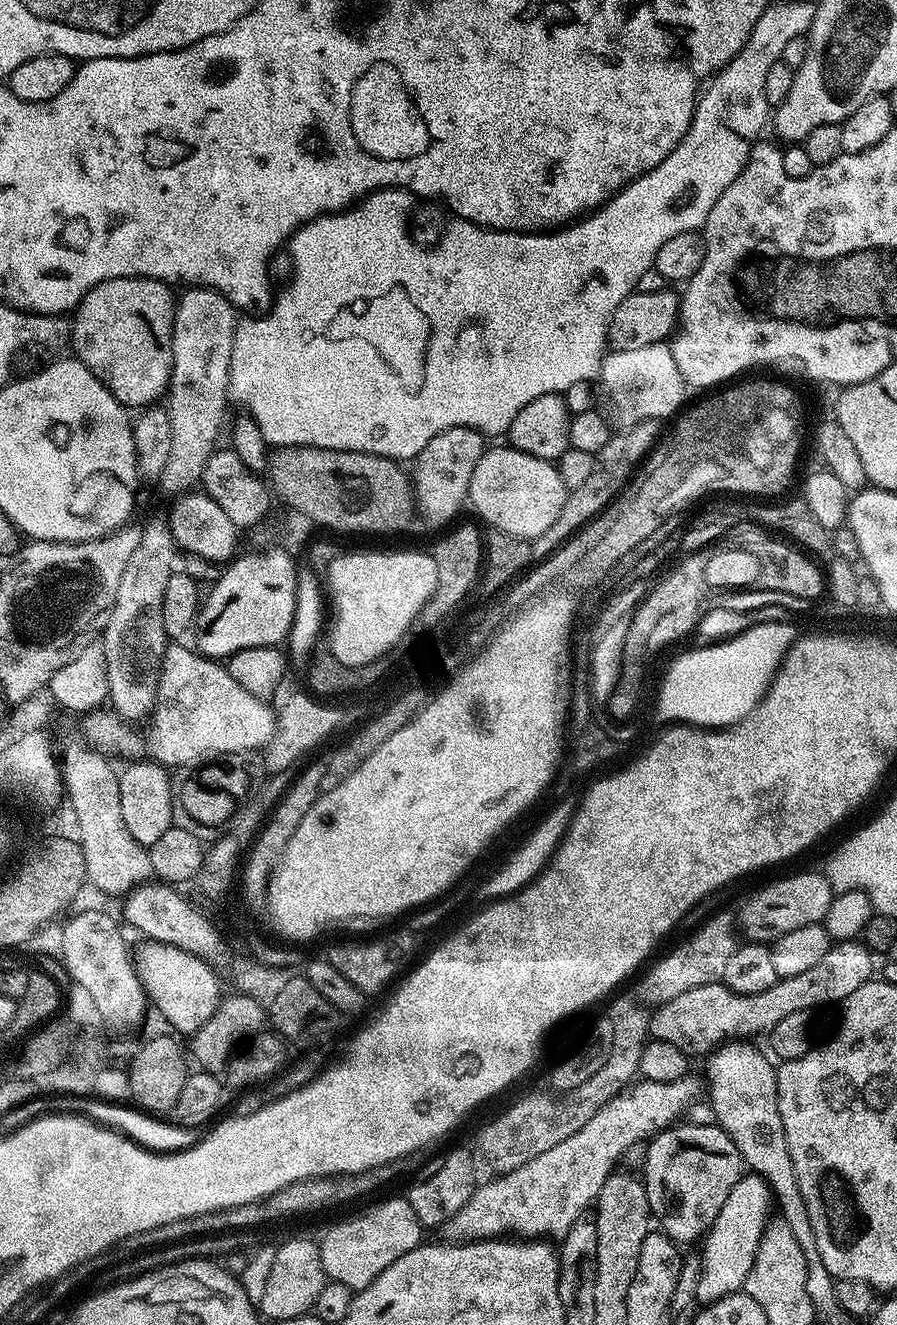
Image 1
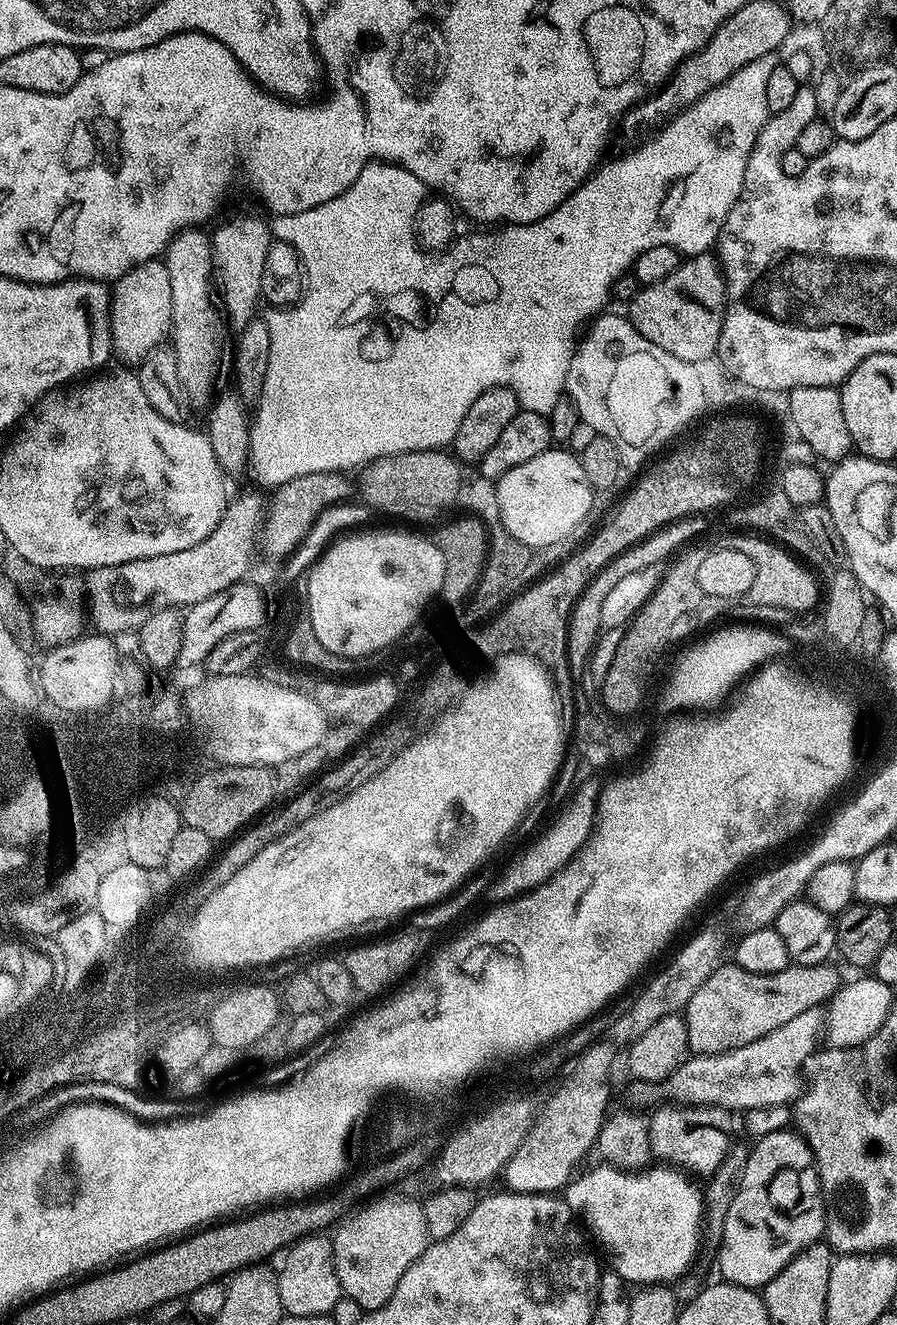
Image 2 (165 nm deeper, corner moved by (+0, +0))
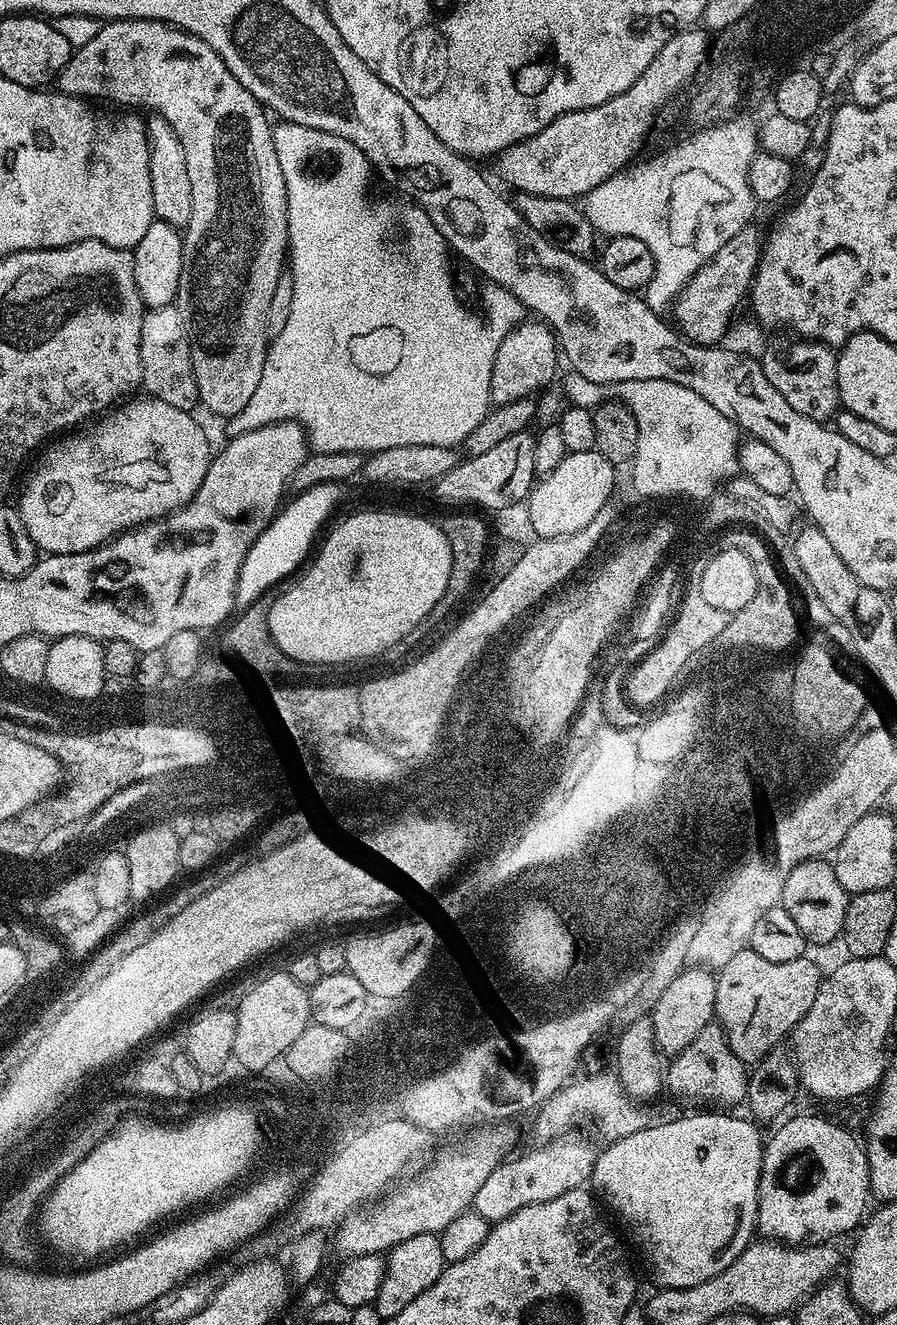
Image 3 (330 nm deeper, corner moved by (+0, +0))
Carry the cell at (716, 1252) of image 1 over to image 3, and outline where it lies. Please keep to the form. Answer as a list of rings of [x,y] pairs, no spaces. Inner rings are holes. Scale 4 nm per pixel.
[[[796,1116],[793,1120],[785,1119],[780,1129],[773,1134],[772,1137],[767,1137],[766,1143],[764,1145],[764,1161],[762,1162],[762,1170],[760,1171],[760,1201],[758,1202],[758,1214],[756,1215],[756,1227],[758,1229],[759,1235],[763,1237],[765,1241],[768,1242],[779,1242],[784,1246],[807,1246],[810,1244],[822,1244],[825,1242],[835,1241],[835,1236],[840,1236],[843,1232],[849,1232],[849,1234],[855,1233],[857,1229],[861,1227],[862,1221],[865,1219],[866,1211],[864,1212],[864,1207],[867,1206],[868,1200],[870,1201],[870,1189],[868,1186],[868,1155],[864,1151],[861,1141],[859,1139],[855,1140],[850,1133],[844,1128],[839,1128],[836,1124],[831,1124],[828,1120],[823,1120],[820,1116]]]

